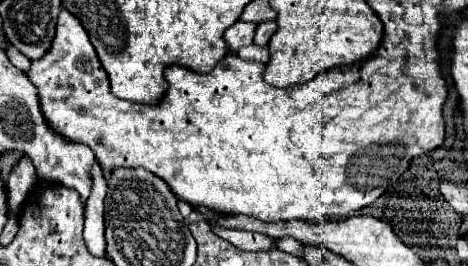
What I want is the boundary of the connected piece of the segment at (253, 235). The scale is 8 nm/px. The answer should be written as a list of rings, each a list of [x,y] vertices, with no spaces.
[[[210,224],[210,228],[226,242],[240,250],[270,250],[274,248],[272,238],[262,236],[258,232],[244,232],[244,230],[232,230],[232,228],[220,228],[218,224]]]

